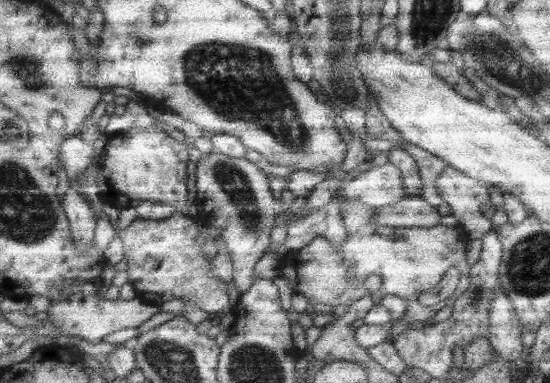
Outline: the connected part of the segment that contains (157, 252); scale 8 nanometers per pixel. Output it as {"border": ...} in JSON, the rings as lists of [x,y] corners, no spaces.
{"border":[[[177,212],[164,221],[146,221],[137,218],[135,222],[122,229],[119,236],[122,239],[124,257],[126,257],[129,282],[137,289],[137,297],[144,304],[161,307],[173,299],[184,301],[190,309],[200,309],[207,313],[230,310],[230,297],[227,293],[227,283],[216,279],[209,267],[210,258],[202,256],[201,247],[197,243],[200,229],[184,212]]]}

